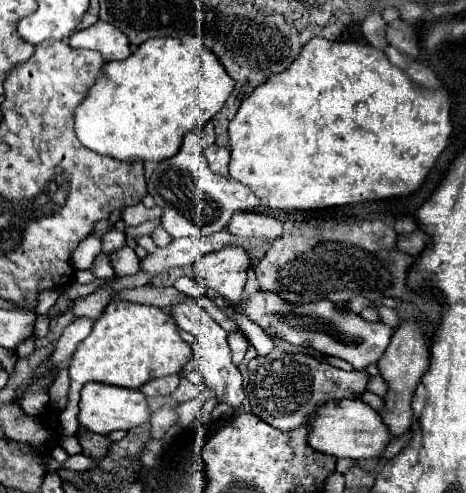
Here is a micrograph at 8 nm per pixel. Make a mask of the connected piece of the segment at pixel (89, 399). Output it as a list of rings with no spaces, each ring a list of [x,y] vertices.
[[[86,383],[80,397],[80,413],[78,421],[92,433],[106,435],[110,431],[130,431],[150,419],[152,411],[148,407],[148,399],[140,389],[124,389],[124,387],[110,387],[104,383]]]

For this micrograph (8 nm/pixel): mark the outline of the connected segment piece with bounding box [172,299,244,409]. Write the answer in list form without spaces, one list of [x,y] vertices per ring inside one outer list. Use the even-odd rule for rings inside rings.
[[[182,301],[178,305],[172,307],[172,315],[176,319],[176,325],[188,333],[192,333],[198,341],[198,349],[194,353],[194,357],[188,361],[190,367],[194,367],[202,377],[204,377],[204,385],[214,393],[214,397],[220,403],[228,403],[232,407],[242,407],[244,401],[244,387],[242,387],[242,375],[238,371],[238,367],[232,363],[232,353],[230,347],[226,343],[226,331],[196,303],[196,301]]]

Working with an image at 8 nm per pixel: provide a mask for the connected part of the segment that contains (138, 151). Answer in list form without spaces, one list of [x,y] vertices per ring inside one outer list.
[[[186,35],[182,39],[160,37],[144,41],[130,57],[104,65],[92,87],[74,111],[76,137],[82,145],[120,161],[164,161],[178,153],[186,133],[200,129],[224,107],[224,101],[234,89],[234,81],[198,37]]]

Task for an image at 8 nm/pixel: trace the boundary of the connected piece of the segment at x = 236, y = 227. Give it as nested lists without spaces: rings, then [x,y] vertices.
[[[240,211],[232,217],[228,231],[240,237],[280,237],[284,233],[284,223],[262,213],[252,213],[252,211]]]

